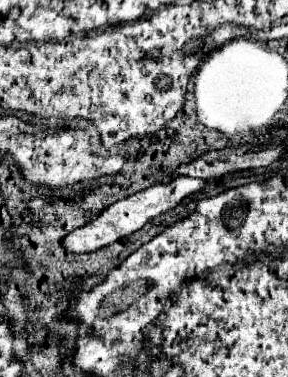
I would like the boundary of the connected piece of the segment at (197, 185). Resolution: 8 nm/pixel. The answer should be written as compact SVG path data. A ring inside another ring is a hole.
M180 175L168 183L158 183L158 185L152 185L140 193L134 193L126 199L120 199L116 203L112 203L110 207L106 207L92 223L80 227L80 229L74 229L70 235L66 235L66 239L62 241L64 247L72 253L92 253L100 247L106 247L122 237L128 237L132 235L134 231L142 229L148 221L152 221L154 217L162 215L162 213L168 213L172 211L184 197L188 195L194 195L198 191L202 191L210 181L208 179L192 179L192 177L186 177L186 175Z

